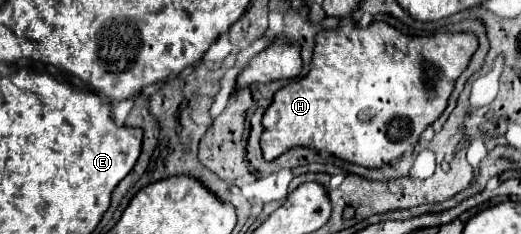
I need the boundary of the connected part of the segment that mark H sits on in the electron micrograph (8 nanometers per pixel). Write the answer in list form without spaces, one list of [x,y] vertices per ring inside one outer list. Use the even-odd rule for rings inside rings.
[[[348,17],[342,19],[338,29],[322,31],[316,37],[310,73],[304,79],[284,85],[274,95],[272,105],[266,109],[262,121],[264,133],[260,139],[264,159],[274,161],[294,147],[312,147],[368,169],[384,167],[414,147],[420,139],[420,133],[442,115],[454,81],[466,69],[476,47],[478,39],[472,33],[408,37],[382,21],[360,27]]]

